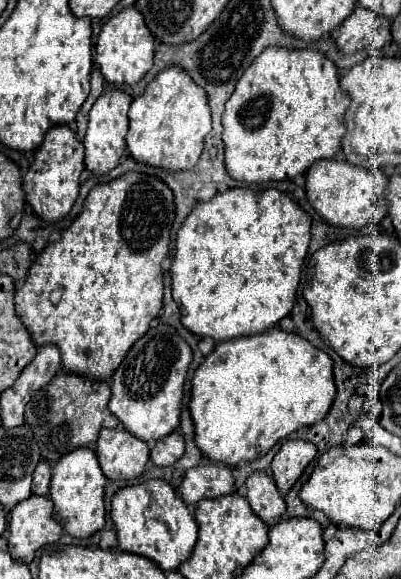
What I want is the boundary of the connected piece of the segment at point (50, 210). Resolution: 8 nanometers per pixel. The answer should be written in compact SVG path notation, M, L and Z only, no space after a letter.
M53 126L41 144L41 148L35 152L35 160L29 168L29 172L23 178L23 192L25 200L31 204L33 212L47 224L55 224L63 220L77 196L79 196L79 176L83 172L83 144L77 140L75 132L69 126Z

